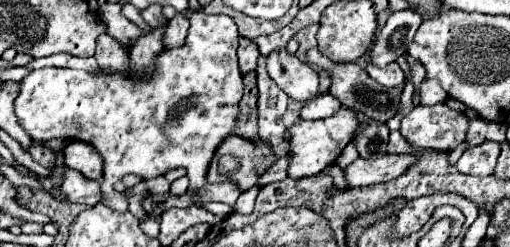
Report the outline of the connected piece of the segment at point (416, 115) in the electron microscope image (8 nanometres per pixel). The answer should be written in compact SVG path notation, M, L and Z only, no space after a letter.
M445 104L417 106L401 120L401 136L415 148L453 150L457 148L467 130L469 118L463 112L455 112Z

